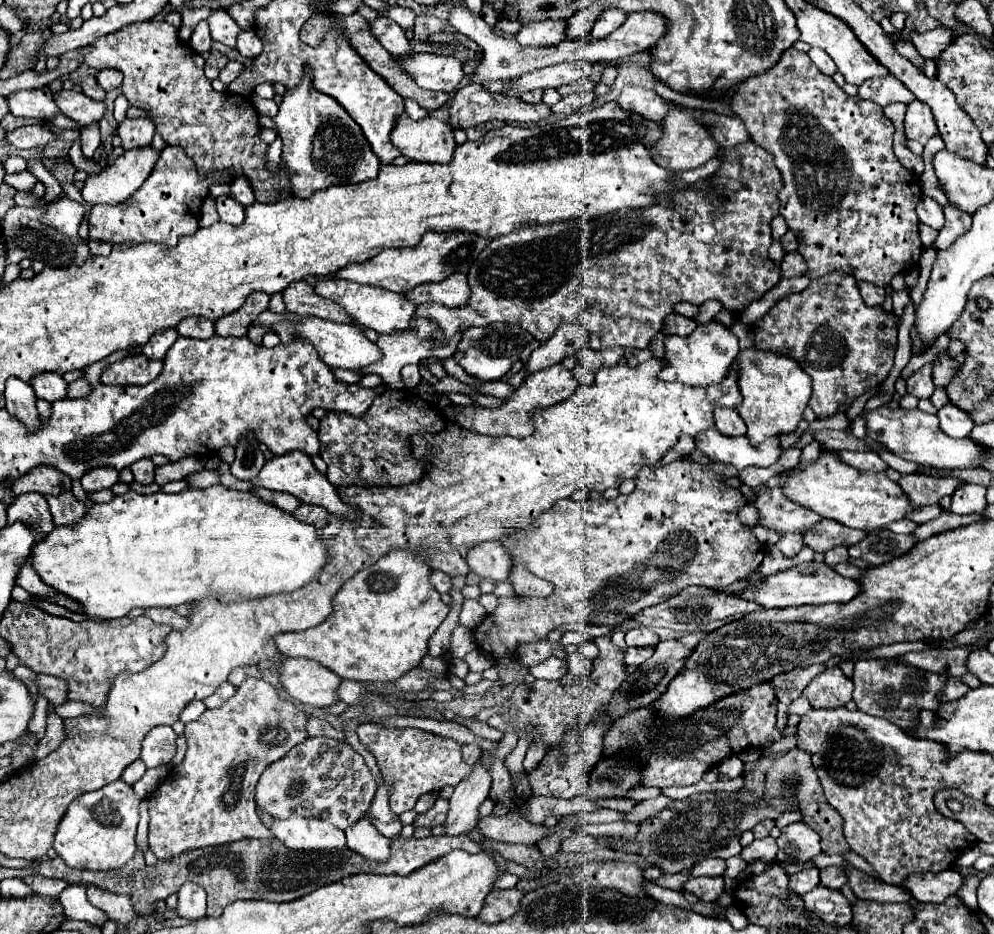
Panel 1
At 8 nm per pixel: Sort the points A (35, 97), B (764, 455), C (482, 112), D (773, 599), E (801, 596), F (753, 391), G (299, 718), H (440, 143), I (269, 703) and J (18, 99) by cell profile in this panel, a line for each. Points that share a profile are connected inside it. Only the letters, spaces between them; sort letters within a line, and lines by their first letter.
A J
B
C
D E
F
G I
H

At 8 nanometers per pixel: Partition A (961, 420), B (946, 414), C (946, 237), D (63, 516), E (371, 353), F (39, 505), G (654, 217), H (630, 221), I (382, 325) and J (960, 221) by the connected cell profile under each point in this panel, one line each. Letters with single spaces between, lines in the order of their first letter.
A B
C J
D
E
F
G H
I

